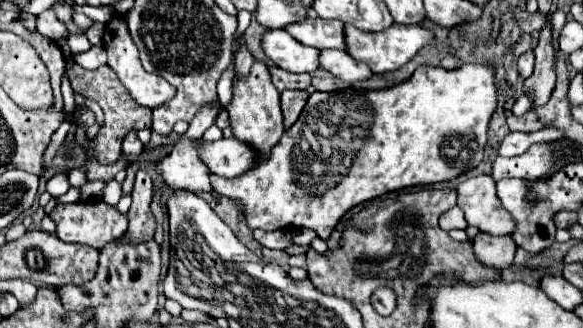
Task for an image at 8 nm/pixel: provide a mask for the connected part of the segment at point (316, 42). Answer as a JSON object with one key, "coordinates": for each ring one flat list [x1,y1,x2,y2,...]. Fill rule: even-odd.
{"coordinates":[[304,18,302,22,292,22,286,32,306,46,338,48,344,50,344,22,324,20,324,18]]}

